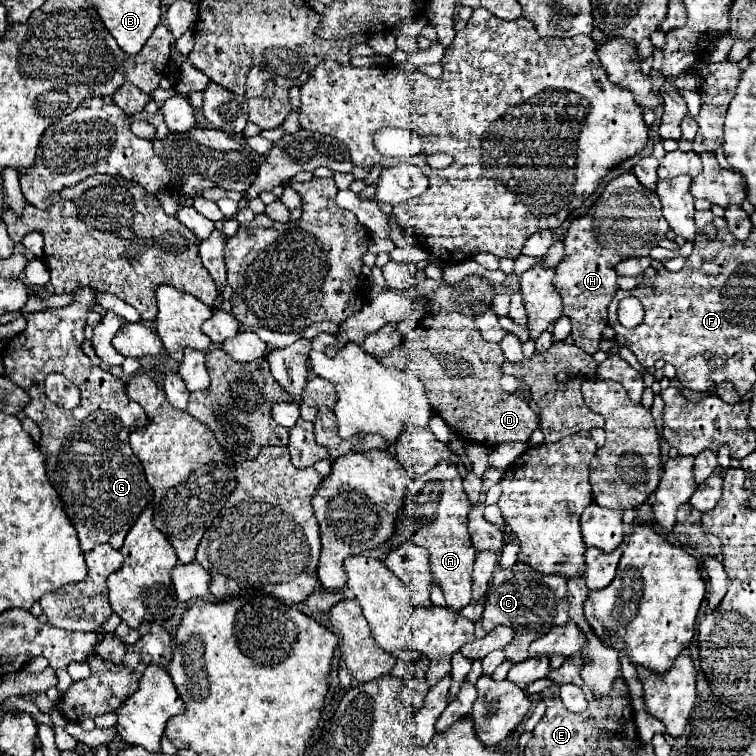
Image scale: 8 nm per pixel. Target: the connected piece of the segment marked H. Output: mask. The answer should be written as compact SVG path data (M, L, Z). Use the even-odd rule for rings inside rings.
M624 173L616 179L612 179L596 205L580 219L574 219L568 227L568 233L564 237L564 257L556 265L556 277L554 277L554 287L558 295L562 297L562 309L564 315L572 321L572 337L574 345L578 345L582 351L588 355L598 351L598 343L602 339L602 329L608 325L608 303L612 301L614 293L618 291L616 283L616 265L626 259L626 257L644 257L652 247L658 245L662 237L666 237L668 223L662 217L662 205L656 193L644 189L640 181L636 179L634 173Z

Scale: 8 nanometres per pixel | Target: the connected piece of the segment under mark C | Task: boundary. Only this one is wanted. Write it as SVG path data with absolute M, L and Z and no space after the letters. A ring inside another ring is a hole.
M516 563L512 569L500 569L494 575L484 603L482 627L486 633L492 631L492 627L496 625L506 625L516 631L514 641L504 649L504 659L512 663L526 661L530 657L528 647L532 641L536 641L540 635L546 635L552 627L564 625L568 621L568 599L564 589L566 589L566 579L536 575L530 593L530 567L524 563ZM556 595L564 595L564 597L556 597Z

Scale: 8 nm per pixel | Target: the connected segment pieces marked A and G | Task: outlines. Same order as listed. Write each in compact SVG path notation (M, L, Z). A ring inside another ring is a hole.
M440 463L408 485L404 507L396 519L396 531L402 531L410 541L428 549L432 579L440 585L446 605L454 611L460 611L472 601L472 565L476 551L466 527L470 507L472 505L464 495L462 479L456 467L450 463Z
M78 287L70 305L30 313L26 317L28 327L10 339L2 353L4 375L30 395L24 413L42 431L38 449L46 457L46 475L78 531L84 553L100 543L110 543L120 549L132 523L136 523L152 501L152 489L142 471L142 463L128 443L130 431L148 423L146 413L138 403L126 397L124 381L110 371L94 367L80 347L84 341L86 315L96 301L96 289ZM48 373L62 373L80 389L82 401L76 409L68 411L50 403L44 395L44 379Z

